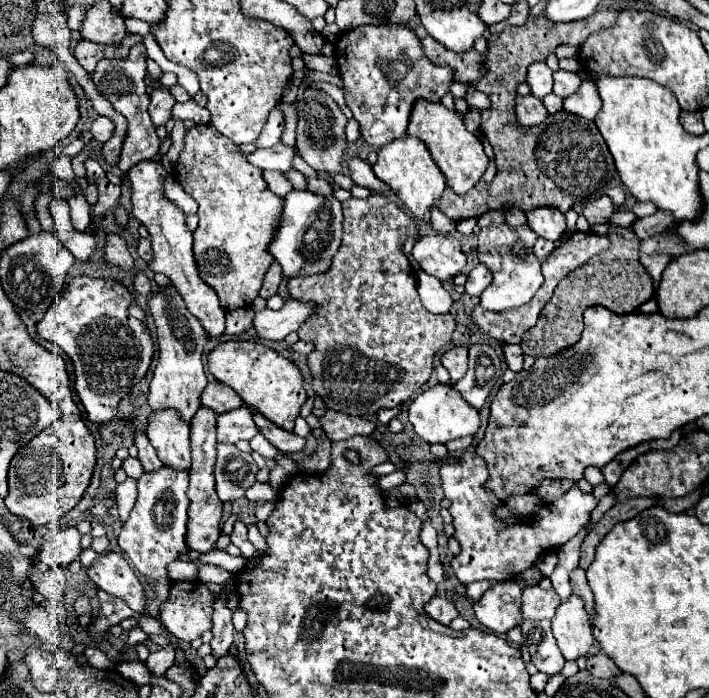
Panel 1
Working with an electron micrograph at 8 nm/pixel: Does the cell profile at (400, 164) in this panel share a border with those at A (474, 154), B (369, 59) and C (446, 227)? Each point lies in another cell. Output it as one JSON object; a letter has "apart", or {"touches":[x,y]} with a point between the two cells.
{"A":{"touches":[430,156]},"B":{"touches":[391,141]},"C":{"touches":[430,214]}}

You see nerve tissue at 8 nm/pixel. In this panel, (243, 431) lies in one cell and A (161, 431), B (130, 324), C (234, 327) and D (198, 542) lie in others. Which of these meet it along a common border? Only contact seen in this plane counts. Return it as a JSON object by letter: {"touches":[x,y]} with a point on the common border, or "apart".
{"A":"apart","B":"apart","C":"apart","D":{"touches":[215,429]}}

